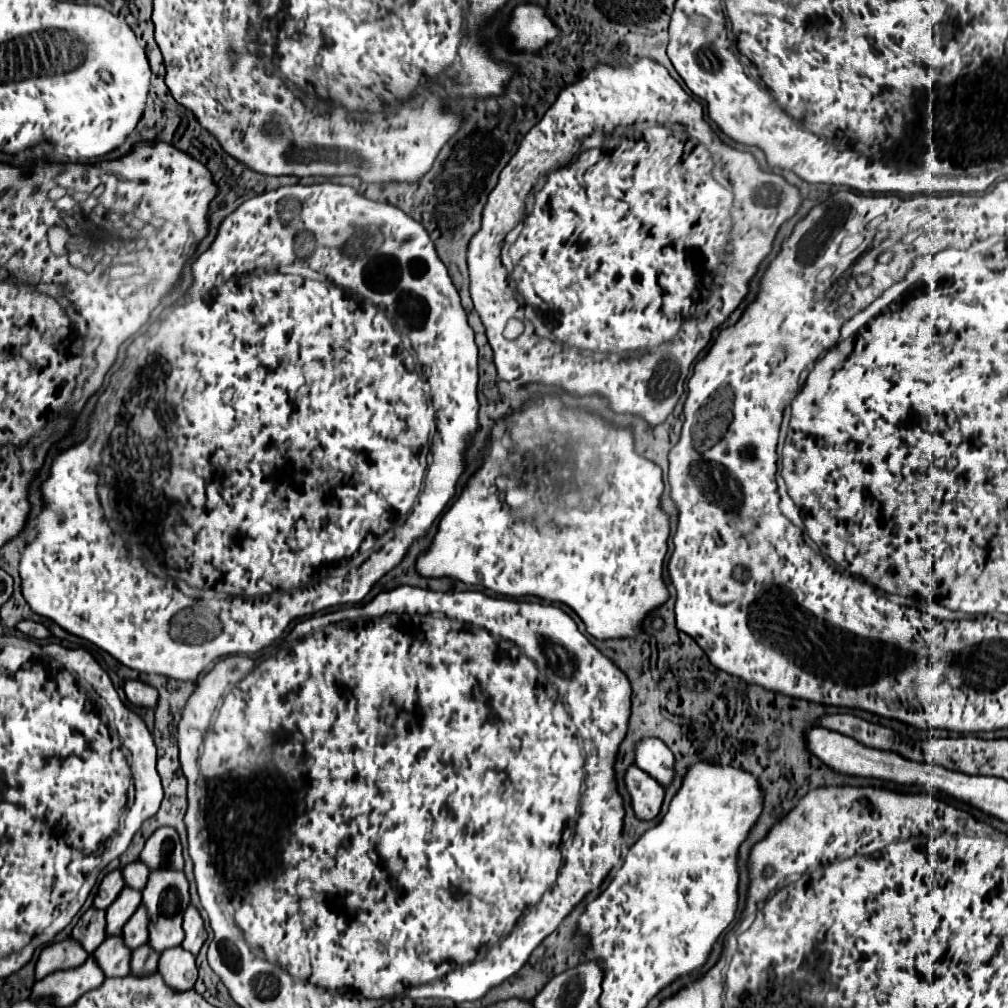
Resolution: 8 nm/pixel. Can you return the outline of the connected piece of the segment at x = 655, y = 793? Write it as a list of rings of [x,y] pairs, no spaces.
[[[631,765],[627,769],[625,783],[627,783],[629,795],[631,795],[631,805],[633,805],[635,815],[645,821],[655,819],[661,811],[661,803],[665,797],[663,785],[659,785],[645,771],[637,769],[637,765]]]

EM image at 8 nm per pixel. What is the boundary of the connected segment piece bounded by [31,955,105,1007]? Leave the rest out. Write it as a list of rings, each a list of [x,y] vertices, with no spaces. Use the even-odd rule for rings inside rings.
[[[89,955],[87,961],[81,963],[79,967],[61,969],[39,979],[33,985],[31,997],[39,999],[45,995],[53,995],[59,1007],[69,1007],[83,993],[97,989],[103,981],[105,981],[105,975],[101,973],[101,967],[97,965],[97,961],[93,961],[93,955]]]

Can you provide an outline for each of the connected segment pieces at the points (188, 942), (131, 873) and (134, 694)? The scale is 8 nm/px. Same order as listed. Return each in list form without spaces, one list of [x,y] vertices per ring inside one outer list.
[[[189,905],[187,911],[185,911],[183,929],[185,929],[185,941],[181,943],[181,947],[187,949],[187,951],[191,951],[193,955],[197,955],[199,949],[201,949],[201,945],[207,939],[207,931],[203,927],[203,919],[201,919],[199,911],[193,905]]]
[[[133,861],[129,863],[127,867],[123,867],[123,877],[125,877],[125,883],[137,891],[141,891],[145,885],[147,885],[147,879],[149,879],[149,867],[143,863],[143,861]]]
[[[127,681],[125,695],[137,707],[155,707],[157,705],[157,689],[143,681]]]

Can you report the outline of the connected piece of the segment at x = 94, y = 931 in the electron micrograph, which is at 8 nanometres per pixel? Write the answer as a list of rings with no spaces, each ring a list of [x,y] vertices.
[[[95,907],[87,909],[79,923],[73,927],[73,937],[83,945],[87,953],[93,953],[103,939],[107,937],[105,933],[105,911],[99,911]]]

